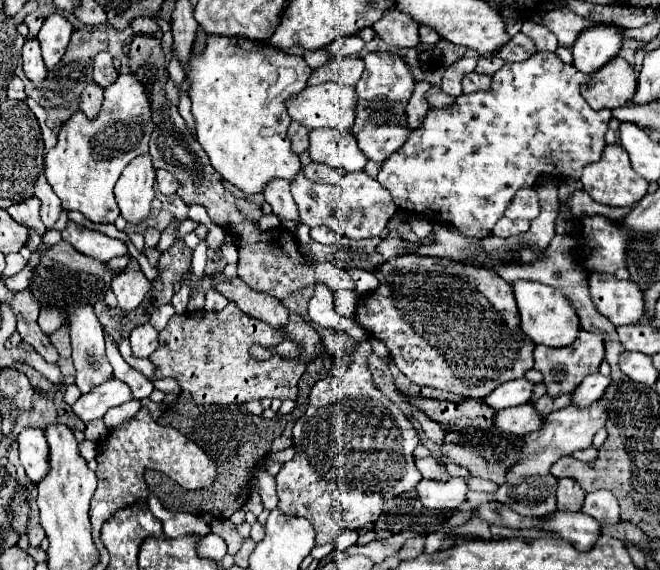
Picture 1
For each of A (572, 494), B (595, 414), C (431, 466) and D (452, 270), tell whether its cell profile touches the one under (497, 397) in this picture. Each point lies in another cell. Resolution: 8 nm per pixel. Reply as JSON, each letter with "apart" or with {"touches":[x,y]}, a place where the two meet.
{"A":"apart","B":"apart","C":"apart","D":{"touches":[501,384]}}

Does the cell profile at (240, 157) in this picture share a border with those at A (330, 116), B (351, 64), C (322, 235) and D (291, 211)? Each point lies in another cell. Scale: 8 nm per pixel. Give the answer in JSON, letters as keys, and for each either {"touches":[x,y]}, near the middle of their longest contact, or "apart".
{"A":{"touches":[289,98]},"B":{"touches":[308,78]},"C":"apart","D":{"touches":[273,179]}}

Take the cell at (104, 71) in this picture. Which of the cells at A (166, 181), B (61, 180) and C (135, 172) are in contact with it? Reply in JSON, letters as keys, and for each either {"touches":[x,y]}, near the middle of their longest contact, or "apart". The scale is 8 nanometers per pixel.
{"A":"apart","B":{"touches":[112,82]},"C":"apart"}

